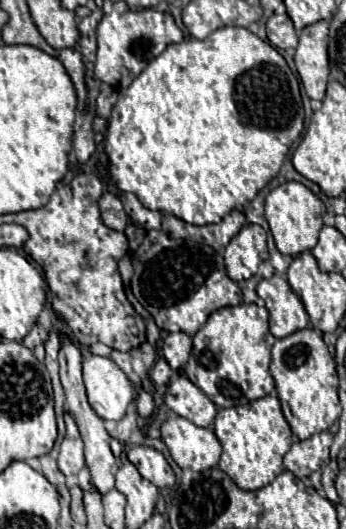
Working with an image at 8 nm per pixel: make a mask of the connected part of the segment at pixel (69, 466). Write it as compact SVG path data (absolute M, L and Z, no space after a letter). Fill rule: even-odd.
M65 412L65 424L67 424L67 434L65 440L61 442L61 452L59 452L59 470L65 476L77 474L85 466L83 458L83 440L79 436L77 424L69 412Z

